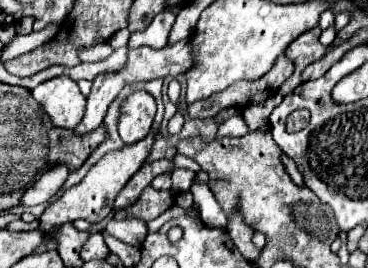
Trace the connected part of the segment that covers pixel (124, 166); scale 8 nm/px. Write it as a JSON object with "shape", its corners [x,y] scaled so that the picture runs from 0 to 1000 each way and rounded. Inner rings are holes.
{"shape":[[[410,489],[399,519],[367,534],[367,541],[340,541],[323,563],[291,571],[264,616],[253,616],[242,631],[242,646],[231,653],[231,668],[215,690],[182,705],[182,720],[171,720],[171,735],[160,735],[149,757],[139,757],[122,780],[122,795],[106,817],[106,832],[111,832],[106,854],[139,862],[139,854],[155,854],[160,840],[193,832],[204,817],[231,817],[242,832],[269,832],[274,817],[285,817],[302,795],[302,780],[307,780],[307,750],[313,750],[318,720],[356,668],[356,653],[367,638],[378,638],[378,623],[389,616],[394,586],[399,586],[399,571],[405,571],[405,556],[416,541],[416,511],[421,511],[421,489]]]}

